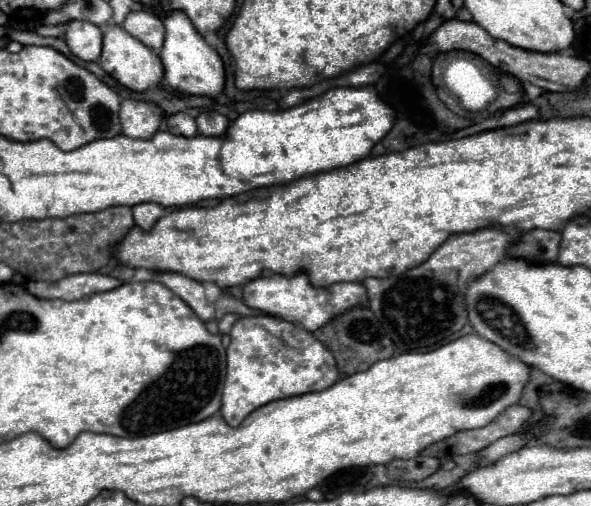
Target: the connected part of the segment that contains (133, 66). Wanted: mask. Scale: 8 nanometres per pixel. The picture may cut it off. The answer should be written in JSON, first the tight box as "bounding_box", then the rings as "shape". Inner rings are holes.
{"bounding_box":[100,24,164,92],"shape":[[[110,24],[104,30],[104,44],[102,44],[102,54],[100,54],[100,66],[114,76],[120,84],[124,84],[130,90],[142,92],[148,90],[156,84],[160,84],[160,80],[164,78],[164,66],[158,58],[158,54],[154,50],[150,50],[148,46],[140,44],[140,40],[136,40],[134,36],[130,36],[128,32],[124,32],[122,26]]]}

